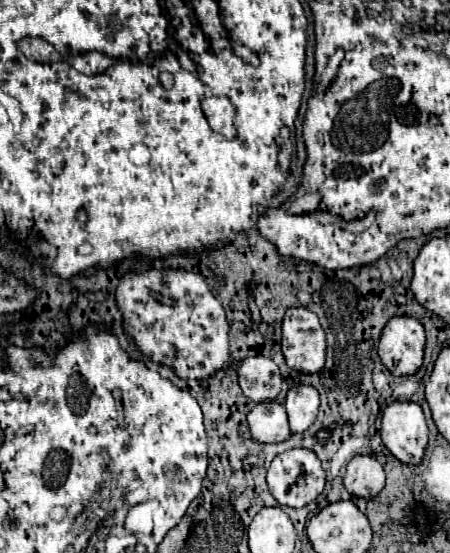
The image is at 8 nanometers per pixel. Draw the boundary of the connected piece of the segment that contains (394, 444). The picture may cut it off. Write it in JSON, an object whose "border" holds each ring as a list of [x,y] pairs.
{"border":[[[395,401],[385,409],[381,439],[401,463],[417,465],[423,461],[427,433],[425,415],[417,403]]]}

